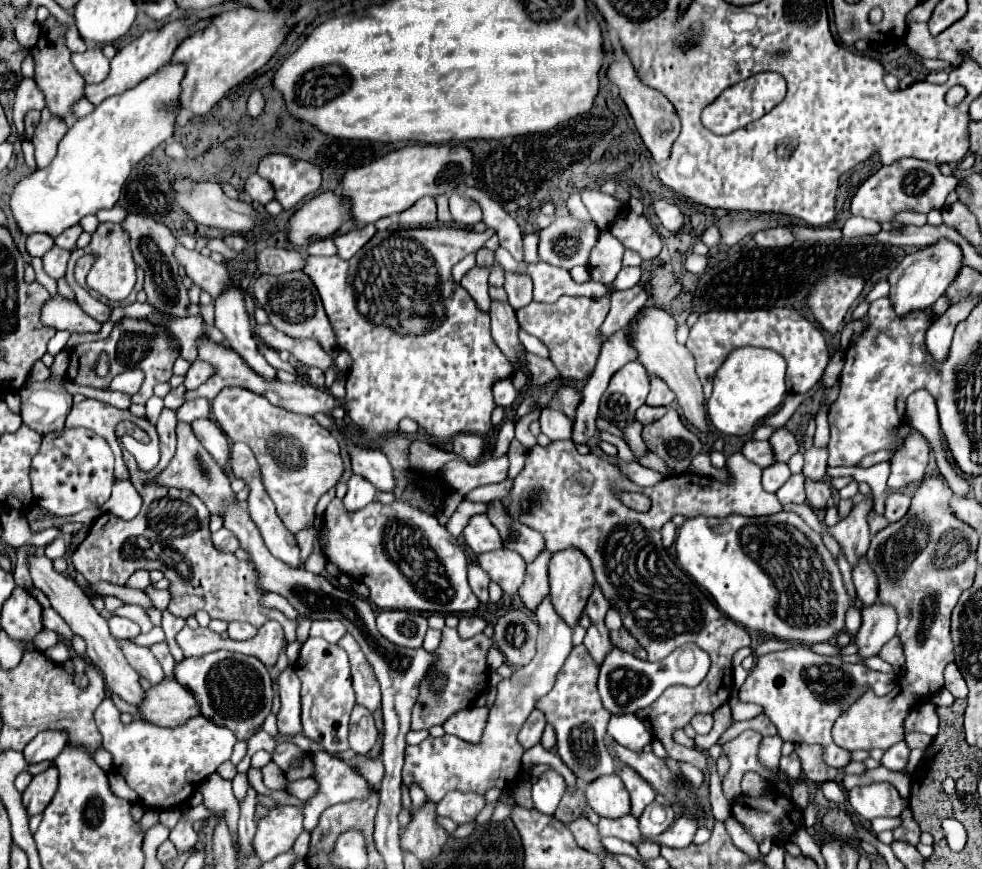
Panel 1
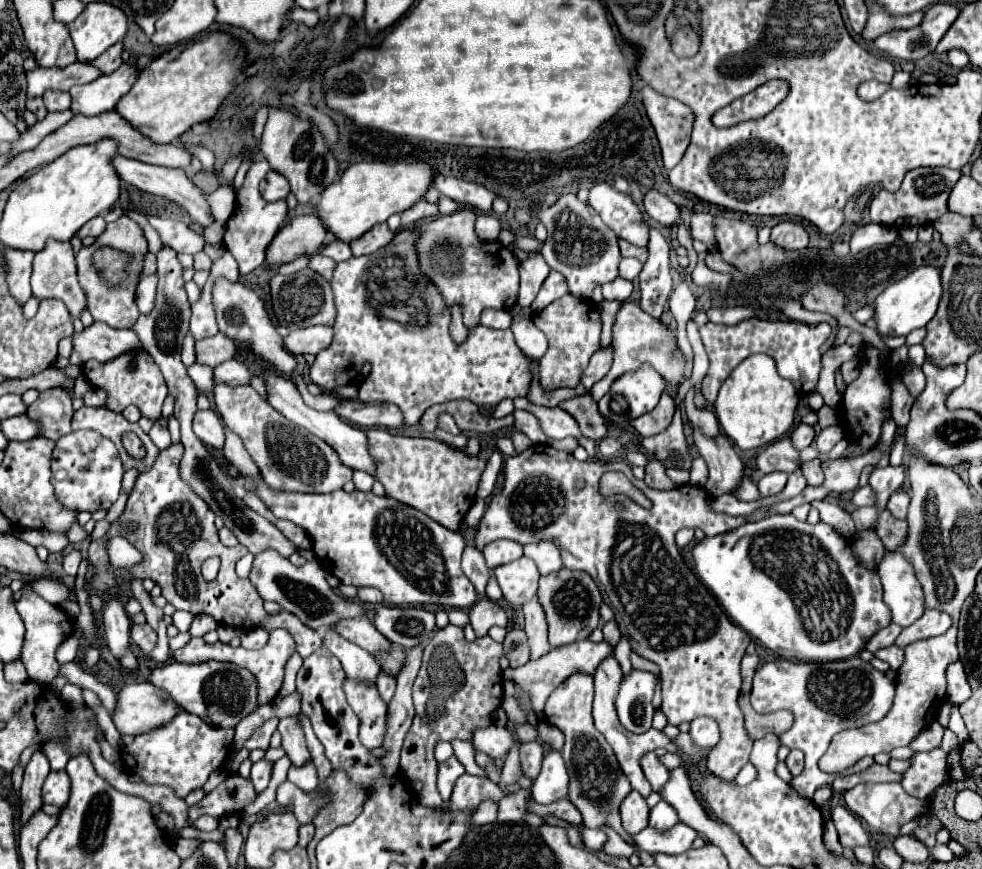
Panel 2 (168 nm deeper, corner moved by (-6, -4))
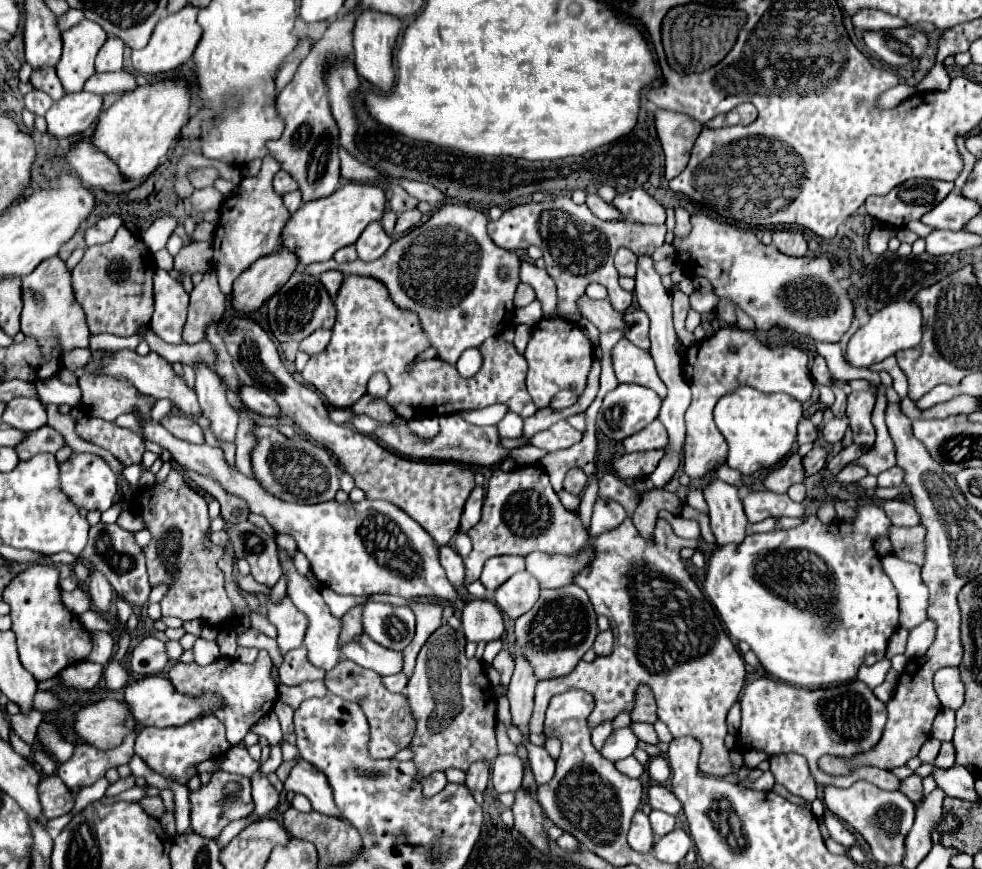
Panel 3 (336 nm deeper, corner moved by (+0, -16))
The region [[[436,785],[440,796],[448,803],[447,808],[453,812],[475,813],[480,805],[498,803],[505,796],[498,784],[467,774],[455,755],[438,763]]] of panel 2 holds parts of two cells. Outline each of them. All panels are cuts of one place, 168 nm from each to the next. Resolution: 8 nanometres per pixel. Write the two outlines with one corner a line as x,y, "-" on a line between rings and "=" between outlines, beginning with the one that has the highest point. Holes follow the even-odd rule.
455,755
449,759
439,762
437,768
436,785
440,796
448,803
450,796
453,793
453,787
460,776
466,774
463,764
=
466,773
455,783
447,808
453,812
475,813
480,805
486,802
498,803
504,796
498,784
494,784
487,778
478,778

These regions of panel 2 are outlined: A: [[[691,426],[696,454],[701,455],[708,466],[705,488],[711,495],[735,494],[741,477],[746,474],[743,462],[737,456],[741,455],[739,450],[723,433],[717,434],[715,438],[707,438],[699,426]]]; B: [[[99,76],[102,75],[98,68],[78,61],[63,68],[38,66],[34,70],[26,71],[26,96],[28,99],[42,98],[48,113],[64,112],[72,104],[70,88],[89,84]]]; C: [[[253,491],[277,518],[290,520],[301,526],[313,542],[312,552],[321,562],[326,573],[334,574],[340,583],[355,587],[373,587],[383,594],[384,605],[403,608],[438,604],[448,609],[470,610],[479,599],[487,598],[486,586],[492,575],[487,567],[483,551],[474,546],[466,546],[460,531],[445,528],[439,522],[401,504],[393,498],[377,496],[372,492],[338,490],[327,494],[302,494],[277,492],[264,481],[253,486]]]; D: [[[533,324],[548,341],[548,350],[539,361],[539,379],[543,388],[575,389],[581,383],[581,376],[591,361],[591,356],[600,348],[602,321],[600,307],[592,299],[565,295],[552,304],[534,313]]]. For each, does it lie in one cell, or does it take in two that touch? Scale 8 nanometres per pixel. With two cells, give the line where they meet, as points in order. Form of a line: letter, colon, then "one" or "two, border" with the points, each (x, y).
A: one
B: two, border (68, 93), (66, 91), (48, 90), (40, 97)
C: two, border (466, 546), (461, 555), (460, 569), (473, 586), (479, 598)
D: one

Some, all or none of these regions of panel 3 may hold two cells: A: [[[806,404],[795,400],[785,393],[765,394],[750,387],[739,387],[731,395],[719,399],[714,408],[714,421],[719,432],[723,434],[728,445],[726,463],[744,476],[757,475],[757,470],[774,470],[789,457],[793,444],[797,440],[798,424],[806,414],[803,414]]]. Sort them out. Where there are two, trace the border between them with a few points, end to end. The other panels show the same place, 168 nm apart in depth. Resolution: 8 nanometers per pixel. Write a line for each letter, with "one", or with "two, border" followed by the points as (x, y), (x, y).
A: one

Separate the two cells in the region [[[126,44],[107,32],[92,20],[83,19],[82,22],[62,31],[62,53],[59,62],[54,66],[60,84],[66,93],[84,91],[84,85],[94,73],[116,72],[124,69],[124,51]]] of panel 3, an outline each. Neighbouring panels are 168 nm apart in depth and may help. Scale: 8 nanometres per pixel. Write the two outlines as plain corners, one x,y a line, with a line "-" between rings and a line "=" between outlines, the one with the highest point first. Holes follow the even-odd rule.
87,19
62,31
62,53
54,67
66,93
84,91
85,83
96,71
97,53
107,38
99,24
=
108,36
107,41
97,53
95,68
96,73
116,72
124,69
124,51
126,44
114,36

